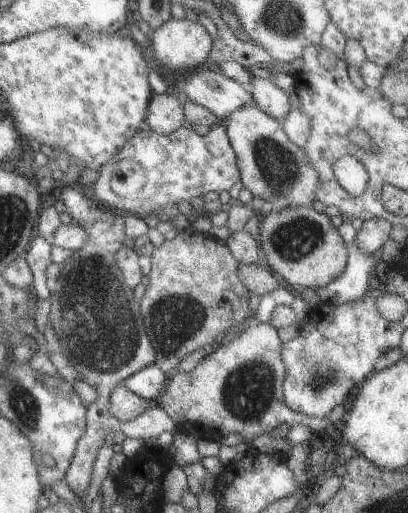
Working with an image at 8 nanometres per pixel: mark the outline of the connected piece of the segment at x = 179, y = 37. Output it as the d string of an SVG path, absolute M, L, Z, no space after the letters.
M171 17L151 33L149 43L153 59L177 75L205 66L212 41L199 22Z

